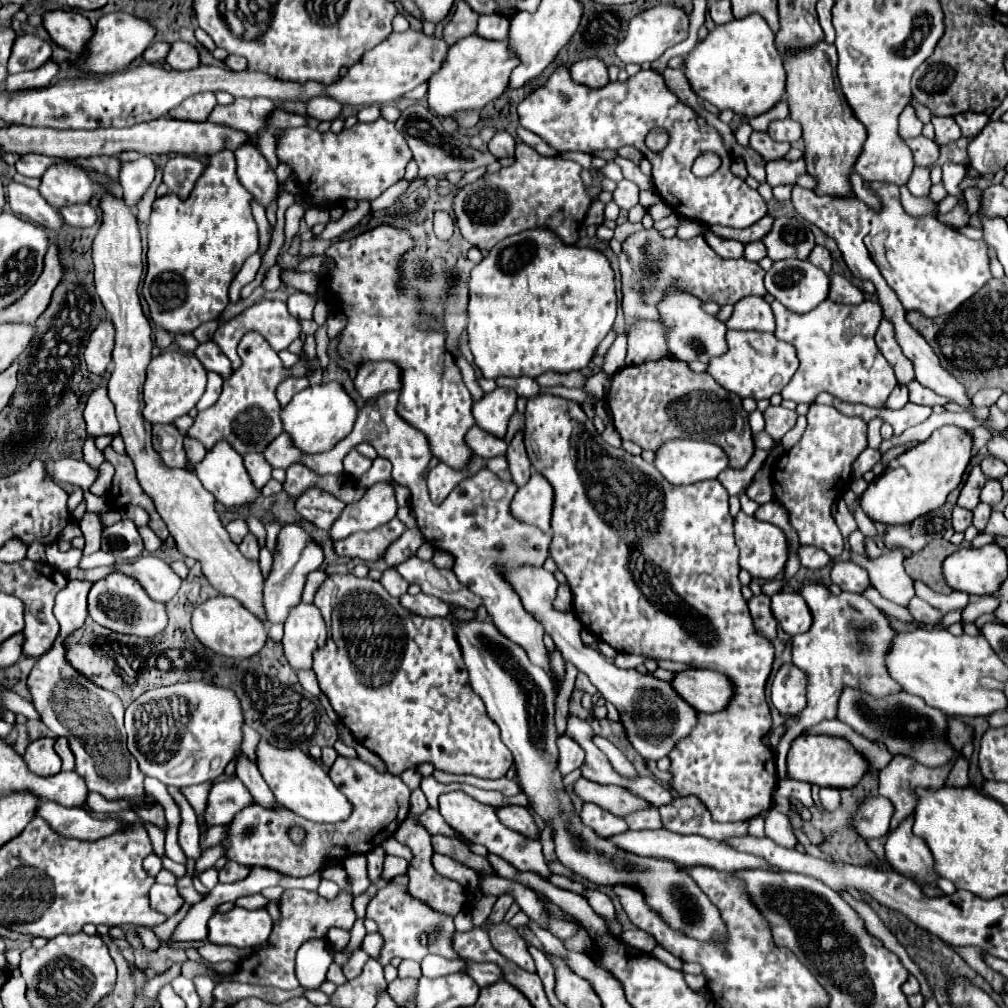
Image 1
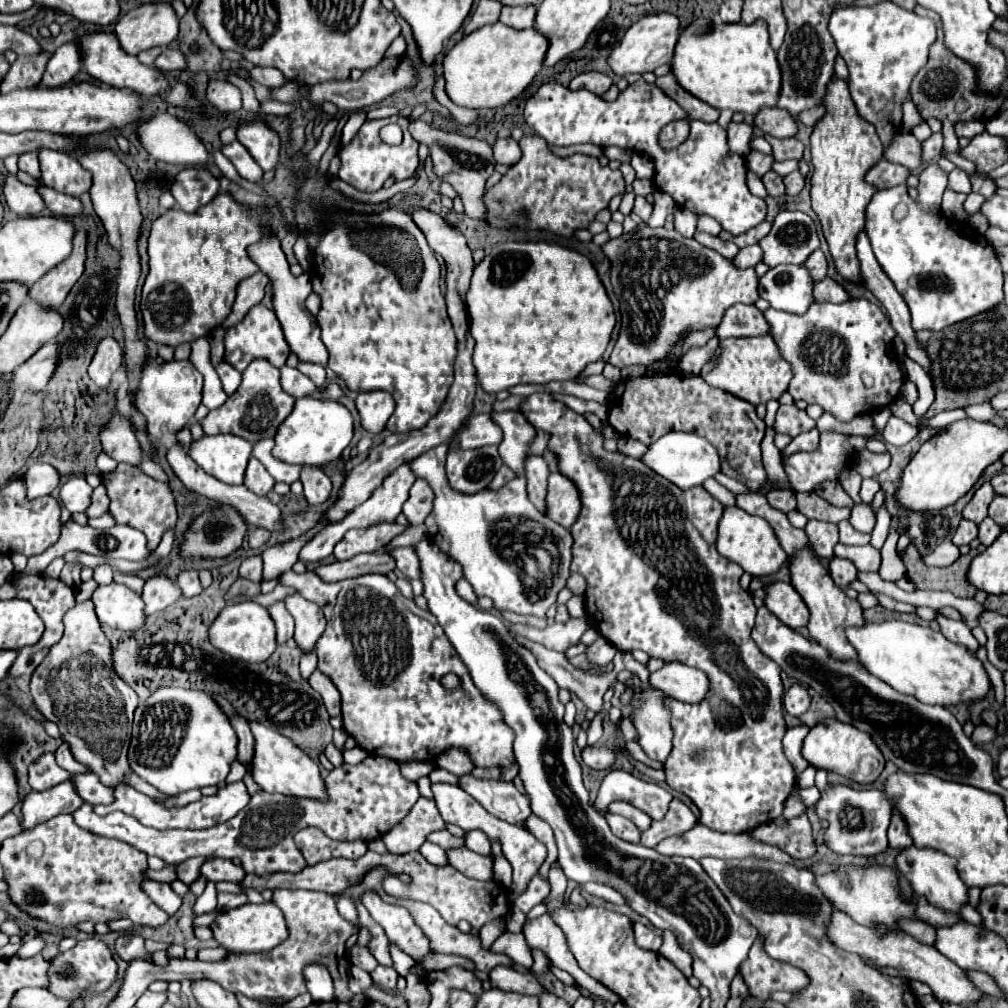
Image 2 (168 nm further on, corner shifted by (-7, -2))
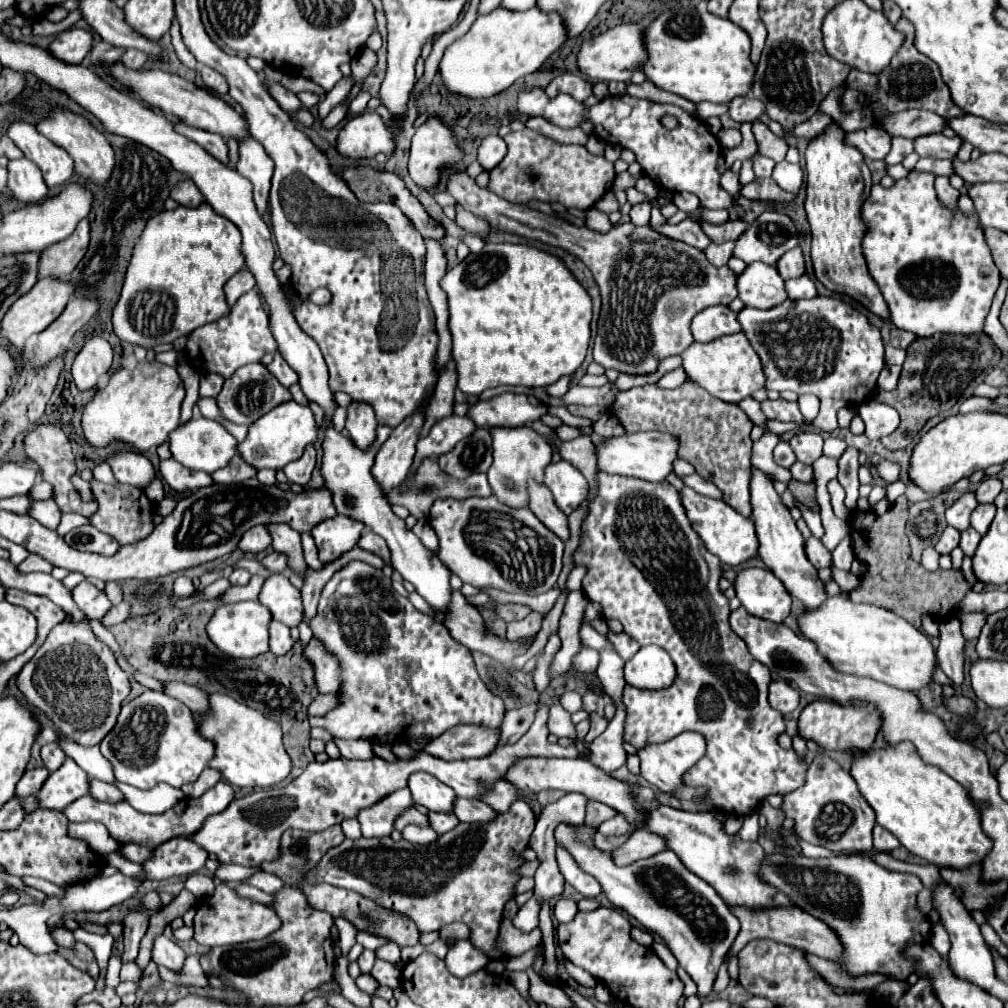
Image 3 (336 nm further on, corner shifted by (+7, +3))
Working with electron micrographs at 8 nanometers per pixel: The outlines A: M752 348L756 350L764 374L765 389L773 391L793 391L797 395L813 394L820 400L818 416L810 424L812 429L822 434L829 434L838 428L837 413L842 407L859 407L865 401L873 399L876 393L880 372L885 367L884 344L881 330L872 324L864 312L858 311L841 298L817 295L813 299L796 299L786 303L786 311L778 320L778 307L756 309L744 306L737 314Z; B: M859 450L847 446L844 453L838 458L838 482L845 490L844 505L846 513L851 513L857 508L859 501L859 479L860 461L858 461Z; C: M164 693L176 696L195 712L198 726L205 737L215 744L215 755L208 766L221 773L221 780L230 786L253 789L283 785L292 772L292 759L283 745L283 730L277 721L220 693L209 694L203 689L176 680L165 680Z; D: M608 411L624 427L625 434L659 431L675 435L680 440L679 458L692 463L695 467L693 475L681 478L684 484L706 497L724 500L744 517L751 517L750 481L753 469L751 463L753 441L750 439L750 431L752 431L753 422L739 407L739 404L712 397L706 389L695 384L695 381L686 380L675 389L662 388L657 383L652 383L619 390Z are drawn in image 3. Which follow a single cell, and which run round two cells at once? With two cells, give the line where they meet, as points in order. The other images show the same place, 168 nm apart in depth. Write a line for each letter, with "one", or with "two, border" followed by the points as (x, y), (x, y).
A: one
B: one
C: two, border (209, 694), (210, 711), (204, 714), (195, 714)
D: two, border (695, 472), (713, 482), (722, 491), (723, 499)

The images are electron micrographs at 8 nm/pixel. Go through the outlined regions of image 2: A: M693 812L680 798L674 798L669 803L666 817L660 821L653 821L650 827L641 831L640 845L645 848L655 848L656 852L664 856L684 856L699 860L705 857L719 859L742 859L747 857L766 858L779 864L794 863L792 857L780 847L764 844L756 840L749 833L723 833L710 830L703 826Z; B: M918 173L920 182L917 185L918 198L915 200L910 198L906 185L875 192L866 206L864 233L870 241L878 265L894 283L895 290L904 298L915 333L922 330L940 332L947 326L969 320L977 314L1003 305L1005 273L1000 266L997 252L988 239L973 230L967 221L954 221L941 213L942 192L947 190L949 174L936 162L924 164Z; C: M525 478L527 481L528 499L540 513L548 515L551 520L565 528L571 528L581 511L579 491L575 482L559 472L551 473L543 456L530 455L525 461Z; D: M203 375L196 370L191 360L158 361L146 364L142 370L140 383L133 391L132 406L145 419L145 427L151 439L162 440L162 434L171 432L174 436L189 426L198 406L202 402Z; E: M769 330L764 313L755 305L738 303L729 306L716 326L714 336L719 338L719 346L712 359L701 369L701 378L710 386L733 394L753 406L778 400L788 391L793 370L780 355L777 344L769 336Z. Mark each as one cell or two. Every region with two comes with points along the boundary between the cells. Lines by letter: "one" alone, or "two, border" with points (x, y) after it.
A: two, border (699, 821), (681, 833), (662, 839), (655, 847)
B: one
C: two, border (551, 473), (547, 480), (545, 496), (546, 514)
D: one
E: two, border (768, 334), (735, 336), (719, 341)

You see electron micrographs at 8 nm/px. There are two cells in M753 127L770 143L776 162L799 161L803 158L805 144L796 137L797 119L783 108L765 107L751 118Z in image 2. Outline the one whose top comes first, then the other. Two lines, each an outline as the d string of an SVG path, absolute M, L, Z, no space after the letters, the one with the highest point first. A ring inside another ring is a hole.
M777 106L761 109L758 115L751 118L751 122L760 134L778 139L796 137L799 131L797 119Z
M764 135L764 139L770 143L776 162L799 161L803 158L805 144L797 137L778 139L775 136Z

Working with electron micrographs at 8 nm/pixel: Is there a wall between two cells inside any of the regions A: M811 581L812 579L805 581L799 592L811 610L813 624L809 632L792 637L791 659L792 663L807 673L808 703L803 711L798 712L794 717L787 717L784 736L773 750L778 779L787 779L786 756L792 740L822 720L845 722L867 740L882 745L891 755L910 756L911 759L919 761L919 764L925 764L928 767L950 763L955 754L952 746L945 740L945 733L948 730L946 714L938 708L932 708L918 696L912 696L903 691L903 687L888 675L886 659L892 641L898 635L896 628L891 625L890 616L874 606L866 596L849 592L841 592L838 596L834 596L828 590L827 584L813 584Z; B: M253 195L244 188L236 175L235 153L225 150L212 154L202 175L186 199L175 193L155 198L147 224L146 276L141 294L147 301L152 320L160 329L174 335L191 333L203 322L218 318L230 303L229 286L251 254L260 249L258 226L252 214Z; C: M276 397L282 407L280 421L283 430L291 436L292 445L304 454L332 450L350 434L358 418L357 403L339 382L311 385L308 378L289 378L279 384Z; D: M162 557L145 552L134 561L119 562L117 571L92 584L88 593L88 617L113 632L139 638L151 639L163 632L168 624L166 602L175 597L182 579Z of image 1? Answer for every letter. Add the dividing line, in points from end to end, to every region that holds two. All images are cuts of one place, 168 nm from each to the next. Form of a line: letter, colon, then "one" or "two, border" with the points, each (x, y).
A: two, border (903, 691), (876, 698), (858, 689), (846, 687), (838, 698), (836, 711), (838, 719)
B: one
C: two, border (310, 384), (299, 391), (282, 407)
D: two, border (117, 570), (130, 575), (151, 598), (165, 603)

